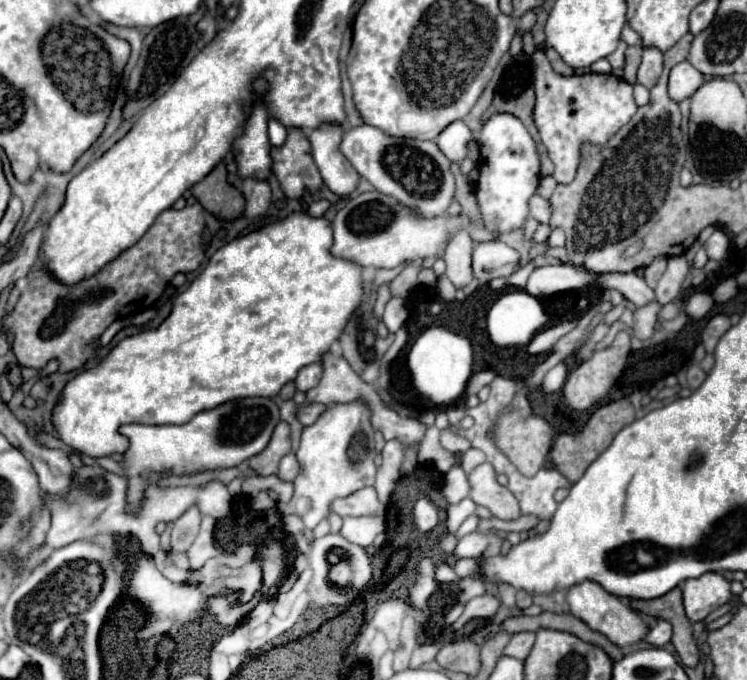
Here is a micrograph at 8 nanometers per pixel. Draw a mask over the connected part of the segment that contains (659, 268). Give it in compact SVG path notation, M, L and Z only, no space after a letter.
M658 256L646 270L644 270L644 278L646 278L646 282L648 282L648 286L656 286L658 284L658 280L660 280L660 276L664 274L664 270L666 270L666 256Z

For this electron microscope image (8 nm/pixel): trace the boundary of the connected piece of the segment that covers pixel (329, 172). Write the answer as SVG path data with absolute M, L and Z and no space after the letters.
M320 126L320 130L314 130L310 134L312 144L312 156L314 162L322 174L324 184L336 194L336 196L350 196L358 182L360 174L354 170L354 166L340 154L340 138L342 138L340 126Z

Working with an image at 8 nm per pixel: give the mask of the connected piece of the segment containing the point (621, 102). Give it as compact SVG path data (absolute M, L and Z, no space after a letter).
M544 52L532 54L534 78L536 78L536 106L534 122L540 138L554 162L554 180L558 184L570 184L580 166L580 152L584 144L604 144L612 138L638 110L632 84L612 74L582 74L582 76L560 76L552 70Z

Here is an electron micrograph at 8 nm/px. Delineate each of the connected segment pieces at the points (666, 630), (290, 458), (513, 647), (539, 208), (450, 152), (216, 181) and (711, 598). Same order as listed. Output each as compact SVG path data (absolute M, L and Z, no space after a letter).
M658 620L656 626L648 632L648 638L644 638L644 640L658 646L658 648L666 646L672 640L672 626L668 622L664 622L664 620Z
M286 454L282 460L280 460L280 470L278 470L278 478L280 480L294 480L300 472L300 464L296 460L294 454Z
M520 632L520 634L514 634L510 644L504 648L504 656L512 656L516 660L526 660L532 646L534 646L534 640L536 636L532 632Z
M534 194L528 200L528 208L530 208L530 214L528 214L530 218L534 218L538 222L548 222L548 218L550 218L550 202L548 200Z
M452 122L440 136L438 136L438 148L442 154L450 160L460 164L468 156L468 144L472 140L472 132L468 126L460 122Z
M218 164L204 180L194 184L192 196L218 220L236 220L244 212L244 196L226 182L224 164Z
M704 574L700 578L682 584L684 608L690 622L704 620L712 610L726 604L730 594L730 582L722 574Z

